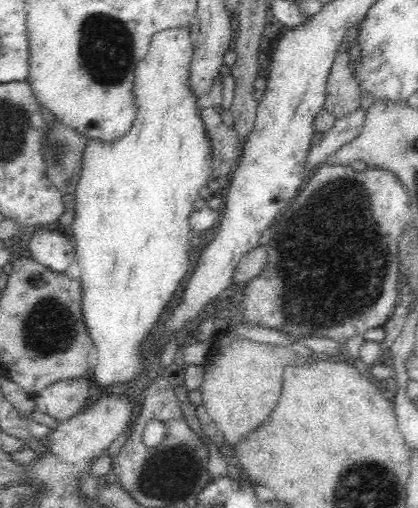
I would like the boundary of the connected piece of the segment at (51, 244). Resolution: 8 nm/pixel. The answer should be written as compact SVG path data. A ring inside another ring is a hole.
M62 229L35 230L29 240L32 258L40 265L54 272L64 272L75 261L73 241Z

